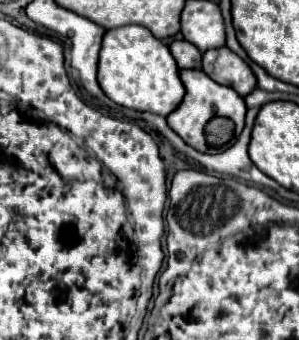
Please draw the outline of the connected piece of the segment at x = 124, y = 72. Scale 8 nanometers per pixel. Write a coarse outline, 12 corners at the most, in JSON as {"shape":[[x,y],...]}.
{"shape":[[135,24],[105,32],[97,80],[161,116],[185,96],[169,48]]}

